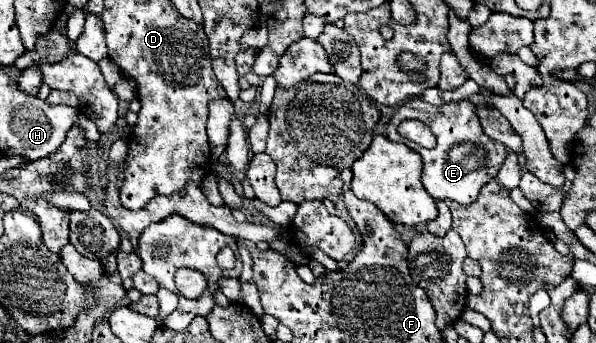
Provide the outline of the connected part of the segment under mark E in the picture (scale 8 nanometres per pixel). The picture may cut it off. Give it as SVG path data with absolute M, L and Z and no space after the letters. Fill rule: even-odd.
M420 97L416 99L410 99L408 103L400 105L398 111L394 113L394 117L390 119L388 123L388 133L386 137L390 141L396 141L396 143L404 143L408 145L410 149L418 151L422 155L422 161L424 161L424 171L422 171L422 183L424 183L424 189L436 199L436 201L446 201L446 199L452 199L452 201L458 201L460 205L470 205L476 201L480 189L492 181L496 177L496 173L500 171L502 163L504 163L504 157L508 155L508 149L498 143L498 141L492 141L484 131L482 131L482 125L480 125L480 119L476 115L476 105L468 99L462 99L462 101L452 101L452 103L446 103L442 107L434 107L426 101L422 101ZM404 119L418 119L422 121L424 125L430 127L430 131L436 135L438 143L434 149L424 149L416 143L410 143L406 141L400 133L398 133L398 125L400 121Z

